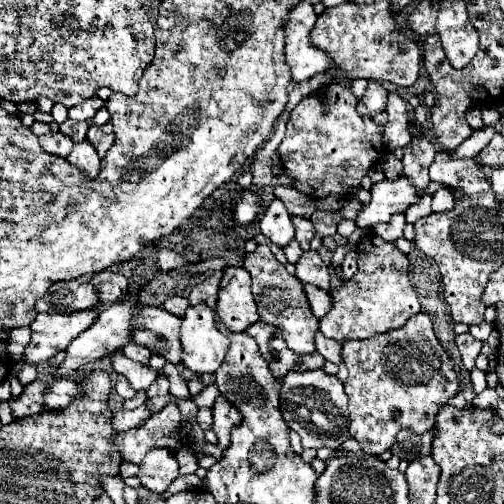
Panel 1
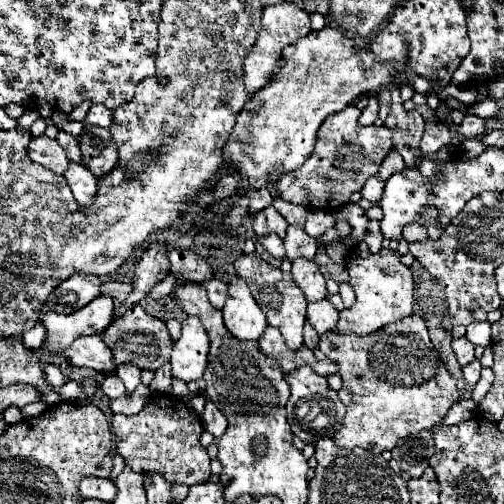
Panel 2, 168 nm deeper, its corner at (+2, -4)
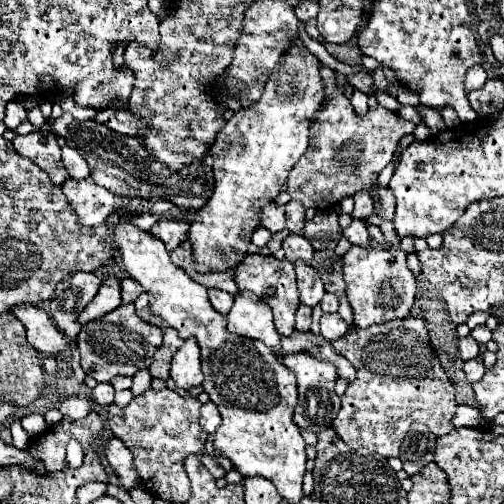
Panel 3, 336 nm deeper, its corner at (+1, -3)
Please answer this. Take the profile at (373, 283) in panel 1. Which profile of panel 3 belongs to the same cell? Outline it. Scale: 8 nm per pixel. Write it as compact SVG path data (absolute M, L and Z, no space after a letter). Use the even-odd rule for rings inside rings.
M376 241L370 247L352 245L342 257L346 295L354 309L354 327L366 329L374 323L386 323L392 319L404 319L410 315L416 297L416 277L406 265L406 253L400 247L382 249Z

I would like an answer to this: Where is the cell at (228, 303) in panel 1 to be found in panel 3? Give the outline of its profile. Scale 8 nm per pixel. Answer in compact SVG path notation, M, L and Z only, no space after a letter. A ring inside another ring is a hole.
M238 291L234 297L234 305L228 313L228 331L264 341L274 355L280 353L280 335L272 321L270 307L260 301L252 291Z

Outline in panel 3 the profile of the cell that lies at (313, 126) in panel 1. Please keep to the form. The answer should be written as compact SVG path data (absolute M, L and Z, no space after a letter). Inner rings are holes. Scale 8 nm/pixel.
M322 67L320 74L324 81L326 89L326 105L316 113L316 117L310 123L310 147L308 151L302 155L302 159L294 165L292 173L288 175L288 195L290 199L300 201L306 209L334 209L338 205L338 201L342 201L346 195L354 195L360 189L372 191L372 185L377 185L378 195L381 203L380 218L392 221L394 218L394 197L389 188L381 188L378 183L378 175L380 171L392 161L394 151L398 147L398 141L414 131L414 123L402 119L398 113L376 107L376 111L368 111L366 115L356 115L352 103L348 97L344 97L344 93L340 93L337 86L336 72L328 67Z

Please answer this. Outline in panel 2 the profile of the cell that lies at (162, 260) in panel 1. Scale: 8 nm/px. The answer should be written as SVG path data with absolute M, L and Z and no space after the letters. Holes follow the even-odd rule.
M169 250L171 272L193 282L207 282L213 278L213 268L205 262L203 256L193 250Z

